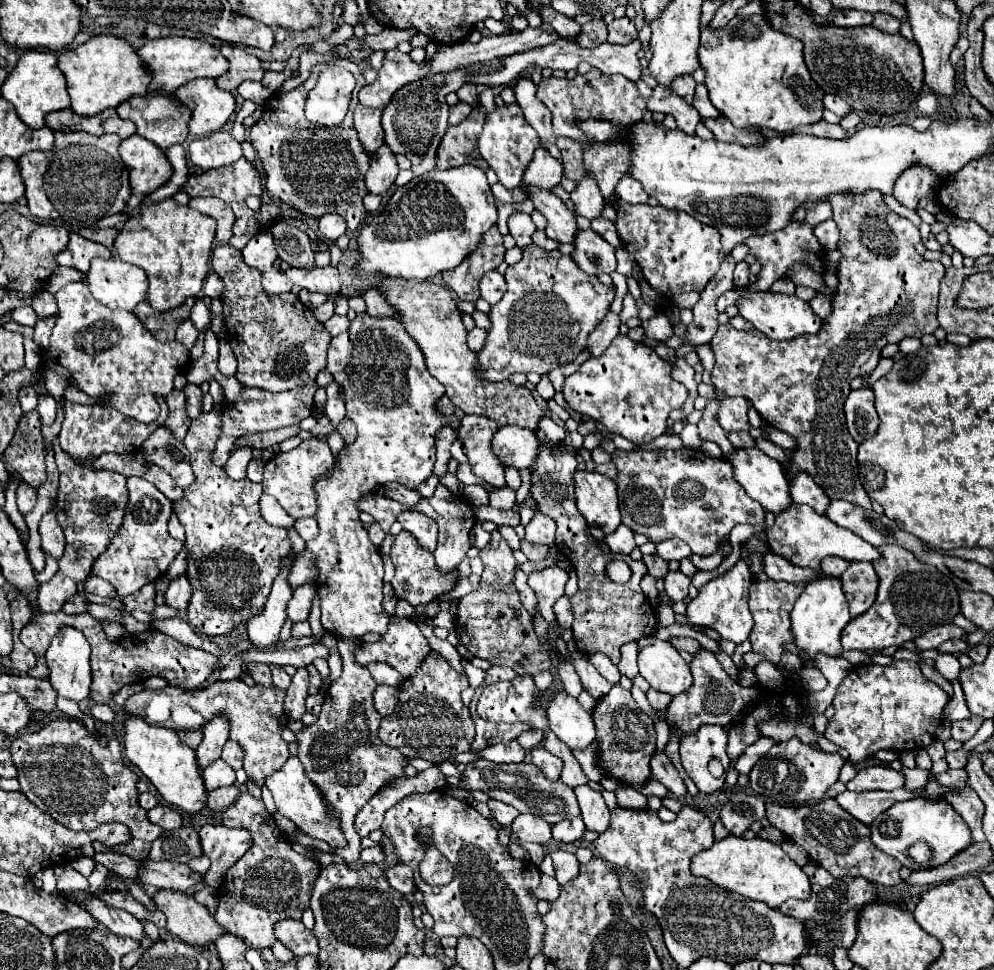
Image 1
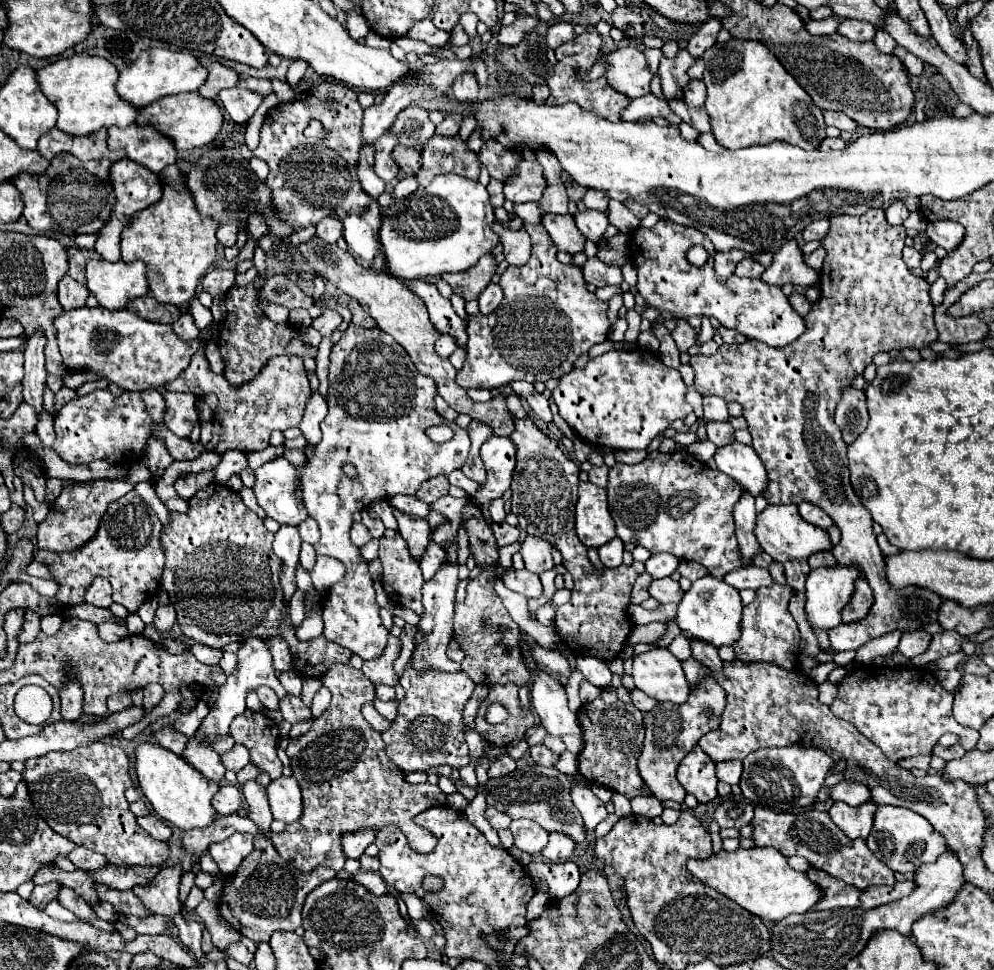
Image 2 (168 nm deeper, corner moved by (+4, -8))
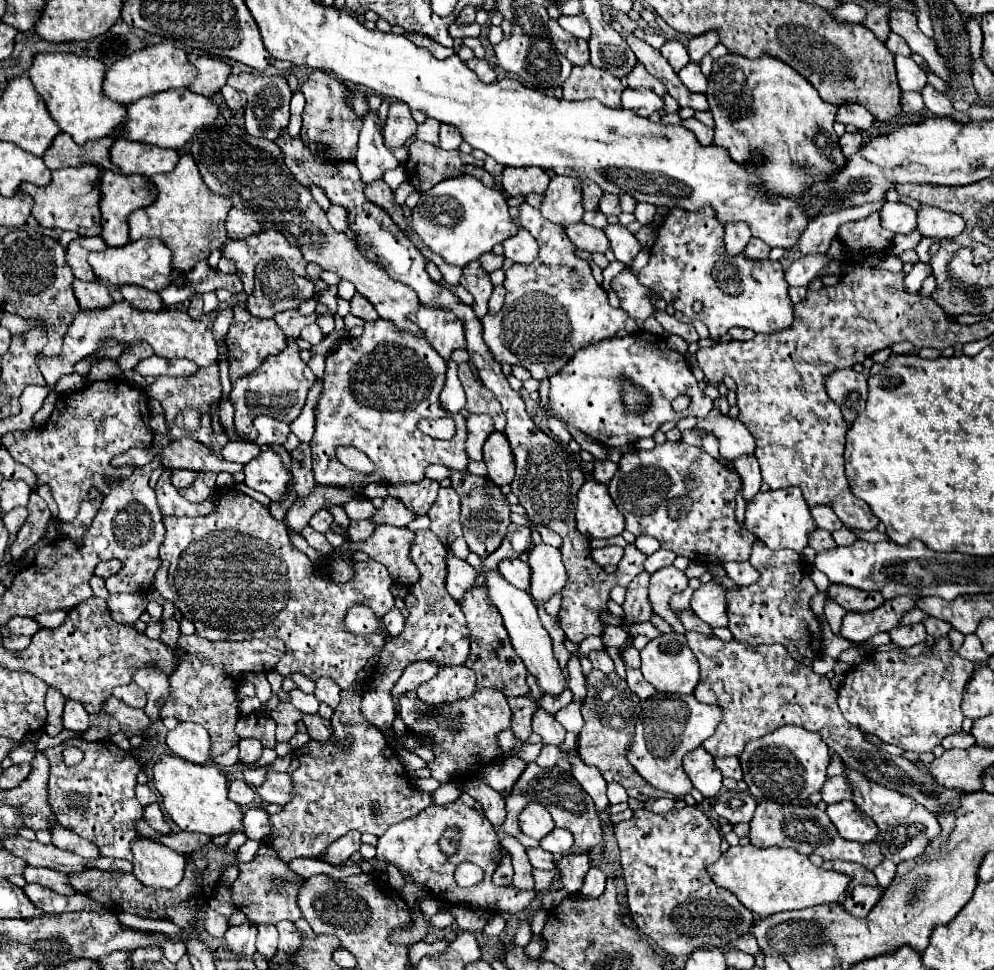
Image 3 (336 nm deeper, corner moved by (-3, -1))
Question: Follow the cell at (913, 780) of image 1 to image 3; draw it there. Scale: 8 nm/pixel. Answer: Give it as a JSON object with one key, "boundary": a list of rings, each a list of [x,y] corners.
{"boundary":[[[686,632],[686,640],[700,662],[700,682],[694,692],[696,700],[718,704],[724,712],[714,736],[702,744],[702,748],[712,756],[738,756],[746,742],[774,732],[784,724],[796,724],[810,732],[818,732],[848,766],[860,770],[866,774],[866,778],[914,798],[930,812],[936,812],[940,804],[958,806],[960,790],[936,786],[930,774],[916,770],[910,760],[892,756],[886,750],[870,744],[858,726],[846,722],[838,710],[838,694],[832,690],[830,680],[826,676],[814,674],[812,668],[806,668],[804,664],[798,664],[784,646],[748,646],[736,640],[724,642],[716,636],[702,636],[696,632]]]}

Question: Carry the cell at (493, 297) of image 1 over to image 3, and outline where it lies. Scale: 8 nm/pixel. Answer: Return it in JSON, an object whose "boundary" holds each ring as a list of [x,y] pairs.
{"boundary":[[[496,286],[494,292],[492,292],[492,296],[490,296],[490,302],[488,302],[490,314],[496,314],[496,312],[502,308],[502,304],[504,304],[504,296],[506,296],[504,286]]]}

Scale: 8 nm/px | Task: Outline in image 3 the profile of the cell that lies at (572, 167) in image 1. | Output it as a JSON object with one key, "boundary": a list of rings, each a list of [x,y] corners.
{"boundary":[[[582,182],[582,194],[584,194],[584,200],[582,200],[584,210],[596,210],[604,192],[594,182]]]}

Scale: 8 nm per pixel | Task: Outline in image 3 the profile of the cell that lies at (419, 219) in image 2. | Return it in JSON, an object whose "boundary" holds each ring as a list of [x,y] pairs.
{"boundary":[[[466,174],[448,178],[422,194],[412,210],[410,228],[420,236],[422,244],[454,266],[466,266],[468,262],[478,260],[482,254],[490,252],[494,244],[500,244],[518,232],[518,224],[512,222],[508,214],[506,198],[498,190],[488,188],[478,182],[478,178]]]}

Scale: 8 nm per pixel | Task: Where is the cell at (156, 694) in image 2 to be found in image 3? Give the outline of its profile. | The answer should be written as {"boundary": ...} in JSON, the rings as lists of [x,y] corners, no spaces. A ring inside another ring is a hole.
{"boundary":[[[198,634],[180,636],[178,648],[184,650],[180,666],[176,666],[170,678],[170,698],[162,706],[162,716],[172,716],[178,720],[190,720],[204,726],[212,738],[212,758],[226,754],[240,738],[234,726],[240,718],[237,692],[244,672],[270,672],[276,662],[284,656],[284,642],[278,638],[252,638],[242,642],[210,642]],[[226,708],[226,710],[216,710]]]}

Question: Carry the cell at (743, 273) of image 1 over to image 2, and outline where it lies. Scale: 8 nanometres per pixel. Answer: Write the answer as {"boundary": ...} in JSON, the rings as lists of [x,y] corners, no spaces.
{"boundary":[[[745,257],[743,261],[739,261],[737,263],[737,269],[735,269],[735,275],[737,277],[749,277],[749,279],[759,279],[761,277],[761,273],[763,273],[765,269],[757,263],[757,261],[753,261],[751,257]]]}

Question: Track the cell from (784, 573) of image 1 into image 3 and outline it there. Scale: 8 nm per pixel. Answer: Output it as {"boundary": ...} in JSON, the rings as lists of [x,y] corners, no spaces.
{"boundary":[[[726,562],[726,564],[722,564],[722,568],[724,568],[726,576],[730,580],[734,580],[734,584],[738,584],[738,586],[750,586],[760,576],[750,562]]]}

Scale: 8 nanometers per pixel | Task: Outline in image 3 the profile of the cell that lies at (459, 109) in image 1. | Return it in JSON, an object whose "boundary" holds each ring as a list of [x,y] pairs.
{"boundary":[[[440,126],[440,148],[442,150],[458,150],[462,144],[460,134],[456,134],[456,128],[452,126]]]}

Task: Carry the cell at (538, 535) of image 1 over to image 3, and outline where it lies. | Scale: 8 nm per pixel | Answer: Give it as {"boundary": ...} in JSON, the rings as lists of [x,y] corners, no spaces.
{"boundary":[[[544,542],[530,550],[530,596],[538,604],[546,604],[556,592],[564,588],[566,570],[560,558],[560,550]]]}

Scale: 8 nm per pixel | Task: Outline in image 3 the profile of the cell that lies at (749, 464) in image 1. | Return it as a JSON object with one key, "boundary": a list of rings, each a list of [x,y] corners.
{"boundary":[[[712,410],[704,420],[698,422],[698,428],[706,430],[708,434],[714,434],[720,444],[720,454],[728,460],[736,460],[740,456],[754,454],[754,438],[746,430],[744,424],[740,424],[736,418],[724,416],[718,410]]]}

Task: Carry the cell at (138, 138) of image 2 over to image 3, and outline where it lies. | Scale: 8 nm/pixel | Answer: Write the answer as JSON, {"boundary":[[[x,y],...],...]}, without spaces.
{"boundary":[[[116,138],[110,150],[110,158],[126,176],[130,174],[154,176],[170,172],[180,156],[176,150],[170,148],[158,148],[158,146]]]}

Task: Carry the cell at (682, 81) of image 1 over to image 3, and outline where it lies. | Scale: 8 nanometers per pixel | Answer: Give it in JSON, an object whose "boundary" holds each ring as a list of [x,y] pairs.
{"boundary":[[[668,40],[668,42],[664,42],[664,46],[660,48],[660,52],[662,52],[662,56],[670,62],[670,66],[672,66],[674,70],[680,70],[682,66],[686,66],[686,64],[690,62],[688,52],[686,52],[686,48],[684,48],[682,42]]]}

